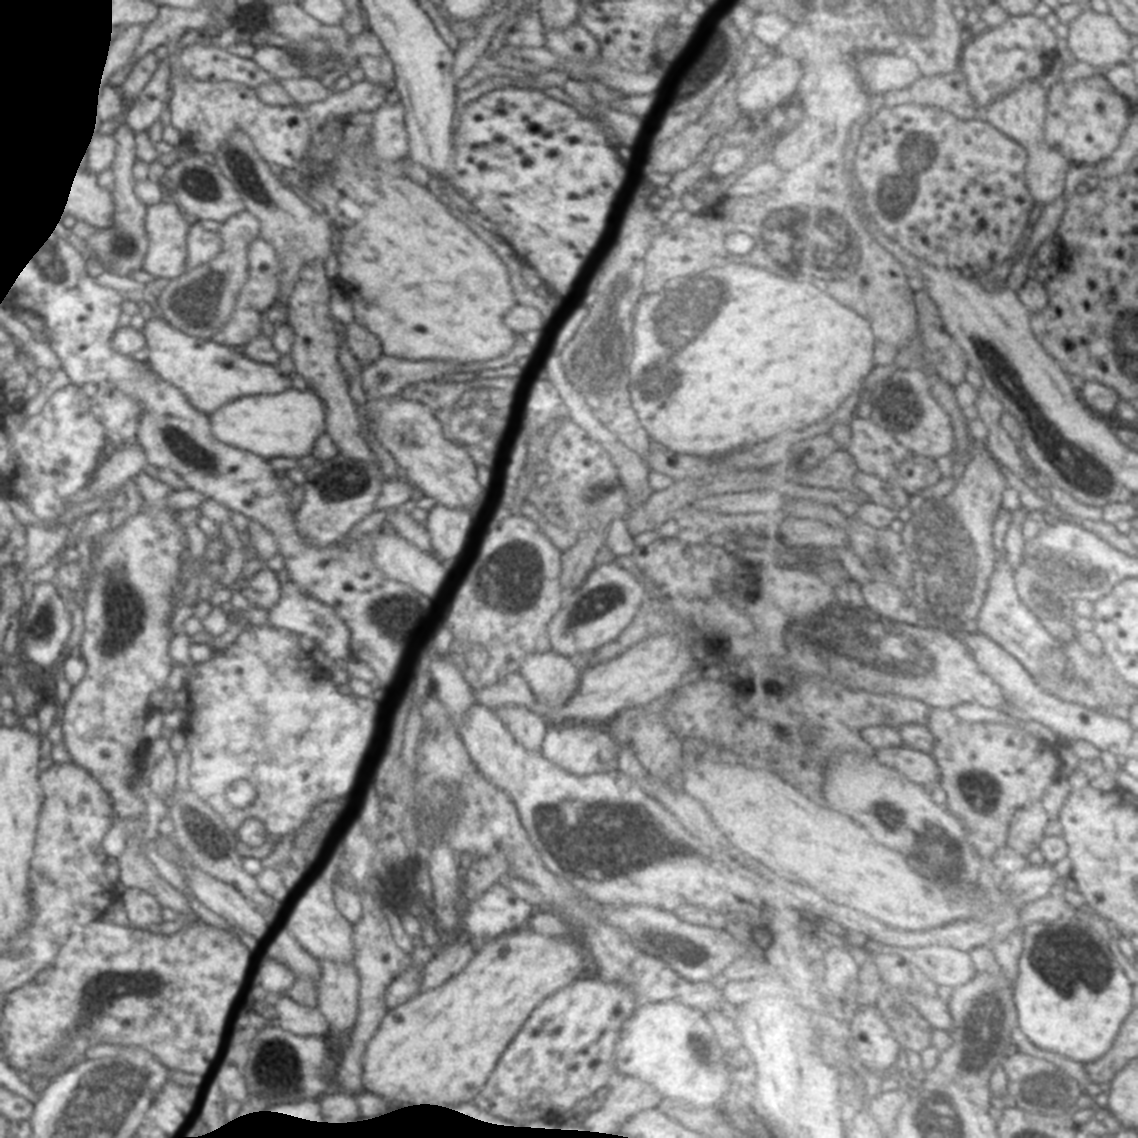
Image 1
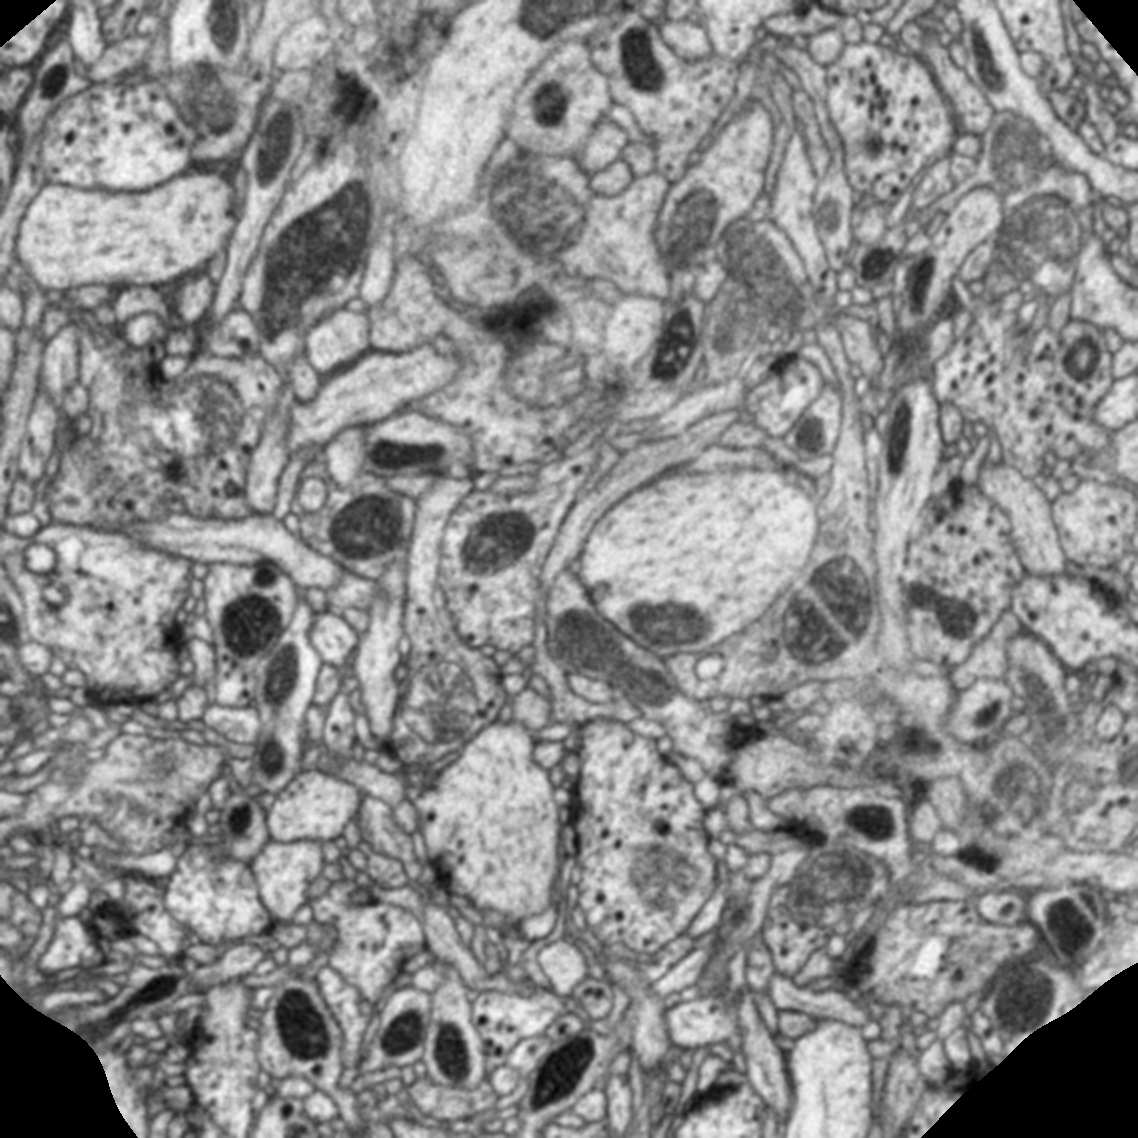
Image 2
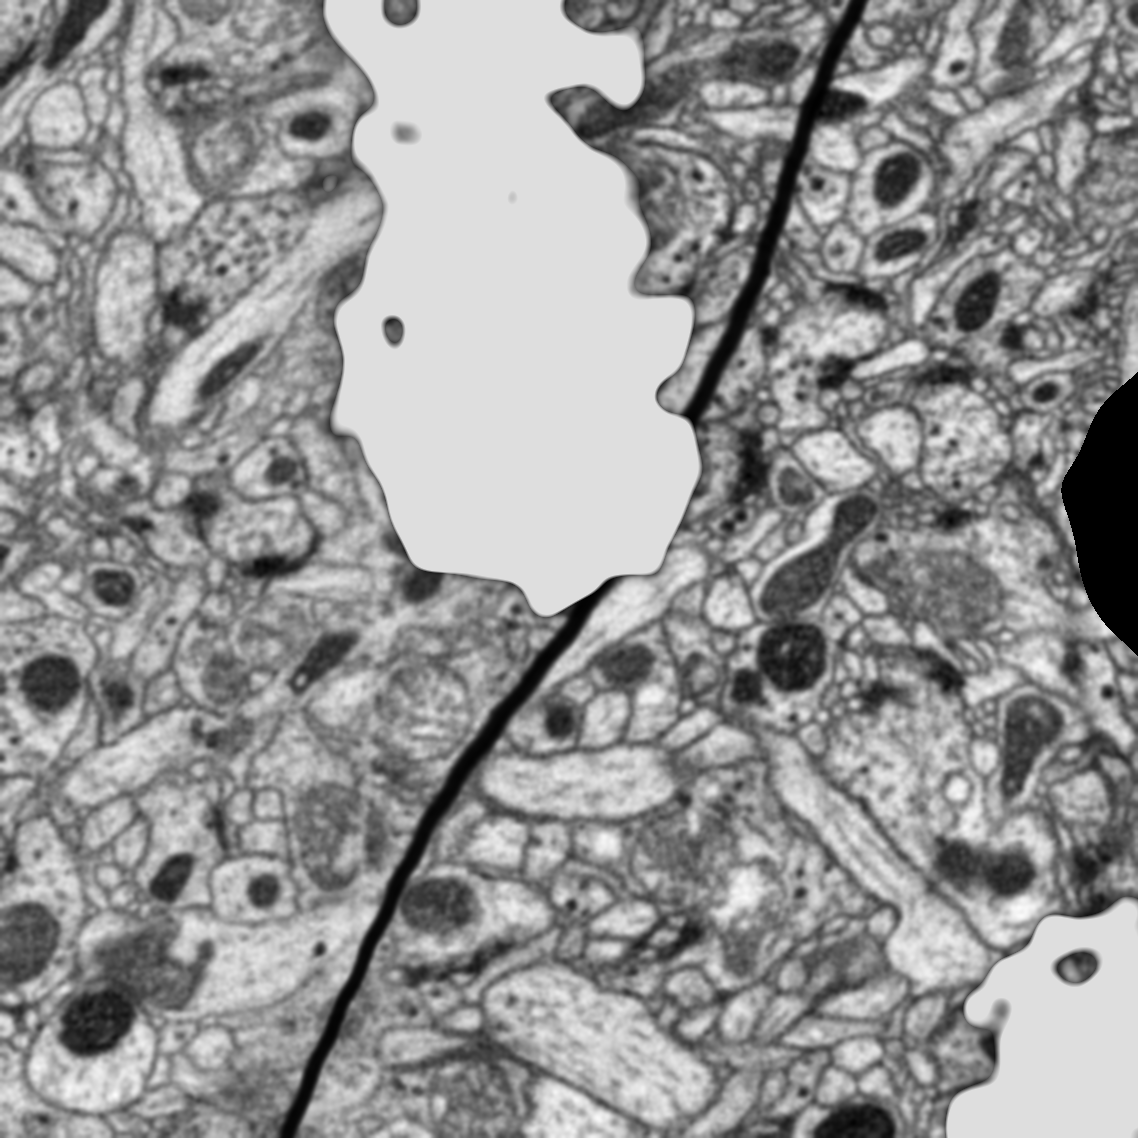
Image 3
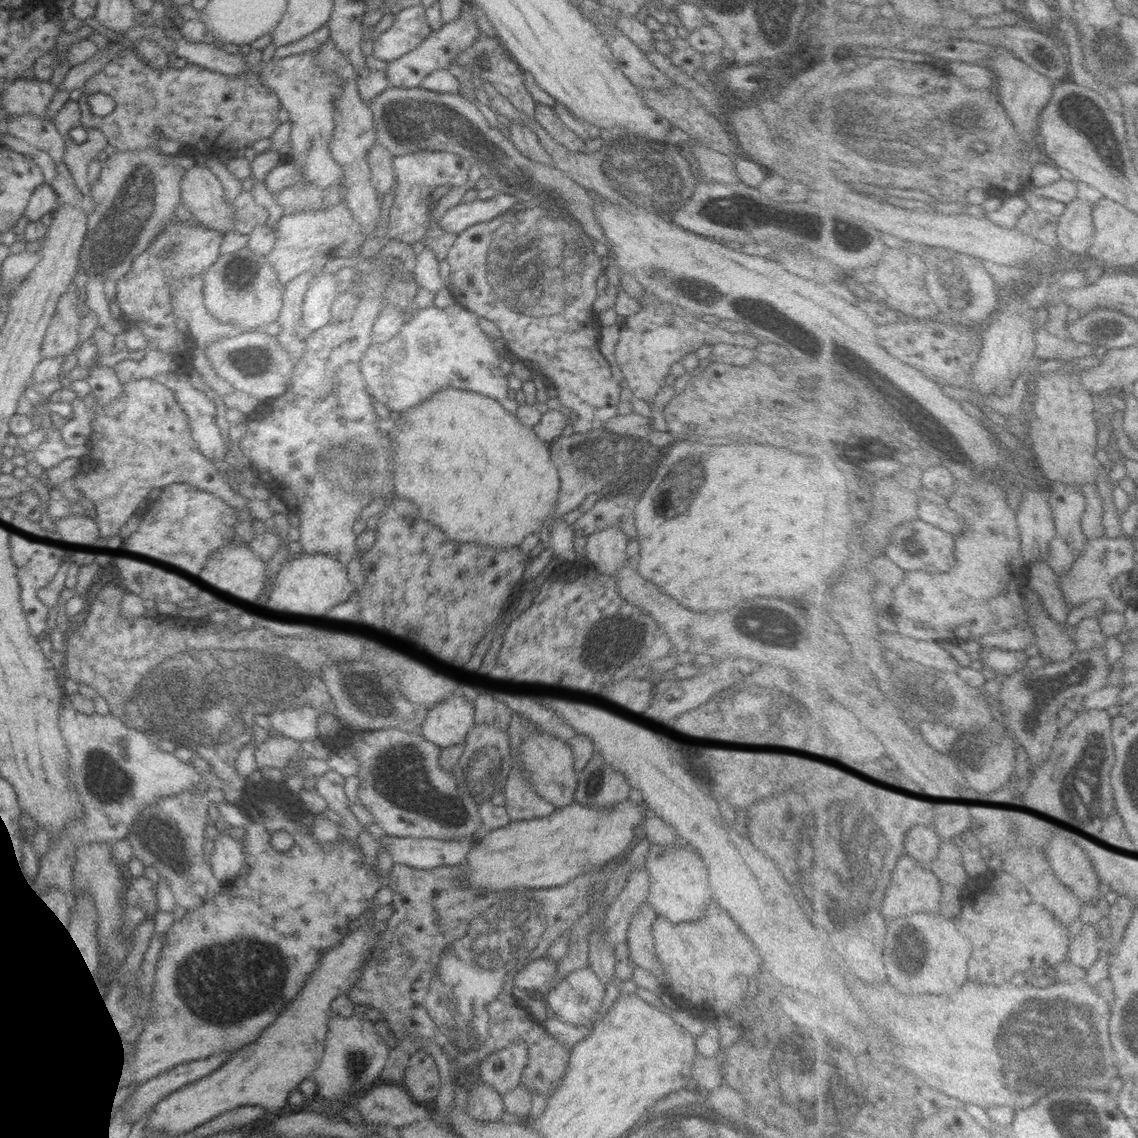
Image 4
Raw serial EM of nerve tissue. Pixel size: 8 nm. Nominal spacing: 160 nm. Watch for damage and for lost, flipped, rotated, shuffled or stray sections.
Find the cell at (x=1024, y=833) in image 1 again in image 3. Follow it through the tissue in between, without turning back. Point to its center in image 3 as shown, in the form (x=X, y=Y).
(x=126, y=848)

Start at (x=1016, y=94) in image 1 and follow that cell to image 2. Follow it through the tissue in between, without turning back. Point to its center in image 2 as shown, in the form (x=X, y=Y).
(x=1035, y=532)

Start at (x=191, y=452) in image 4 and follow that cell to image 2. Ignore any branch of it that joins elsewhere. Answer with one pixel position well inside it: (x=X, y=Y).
(x=300, y=1035)

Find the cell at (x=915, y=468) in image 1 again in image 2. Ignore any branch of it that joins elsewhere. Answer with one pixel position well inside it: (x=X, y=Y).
(x=800, y=383)

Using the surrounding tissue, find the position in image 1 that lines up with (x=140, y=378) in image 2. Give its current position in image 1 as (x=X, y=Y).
(x=411, y=886)

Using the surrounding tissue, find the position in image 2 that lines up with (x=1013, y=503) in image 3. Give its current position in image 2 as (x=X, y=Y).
(x=139, y=868)

